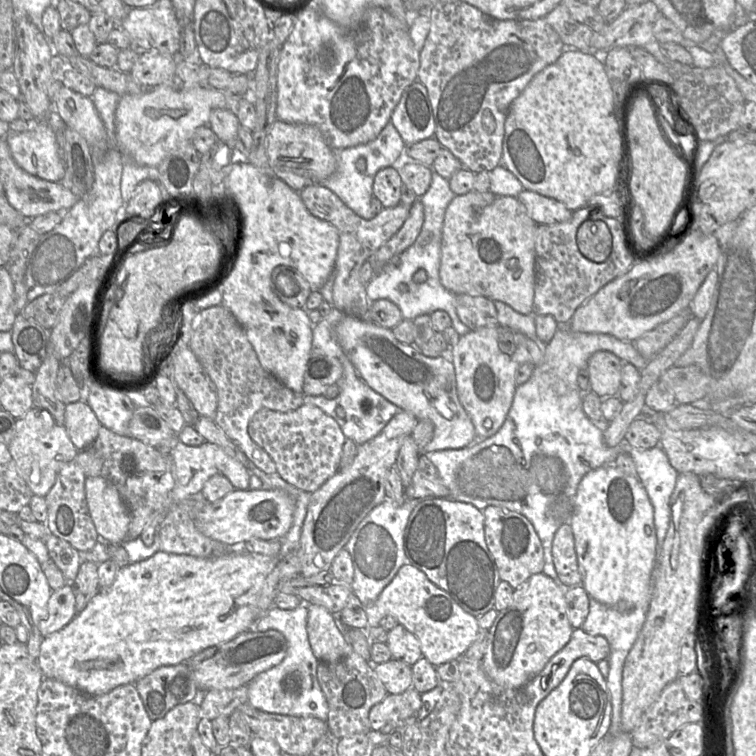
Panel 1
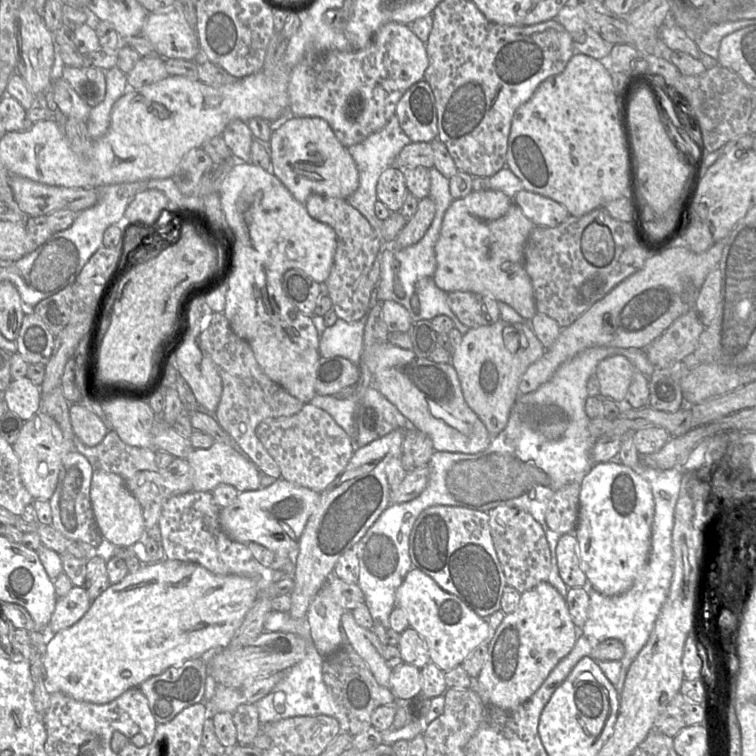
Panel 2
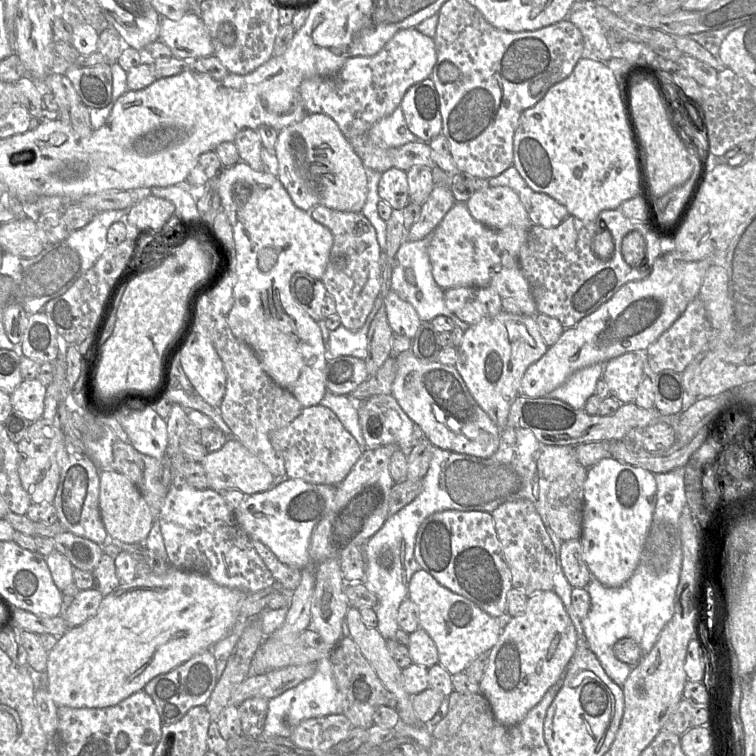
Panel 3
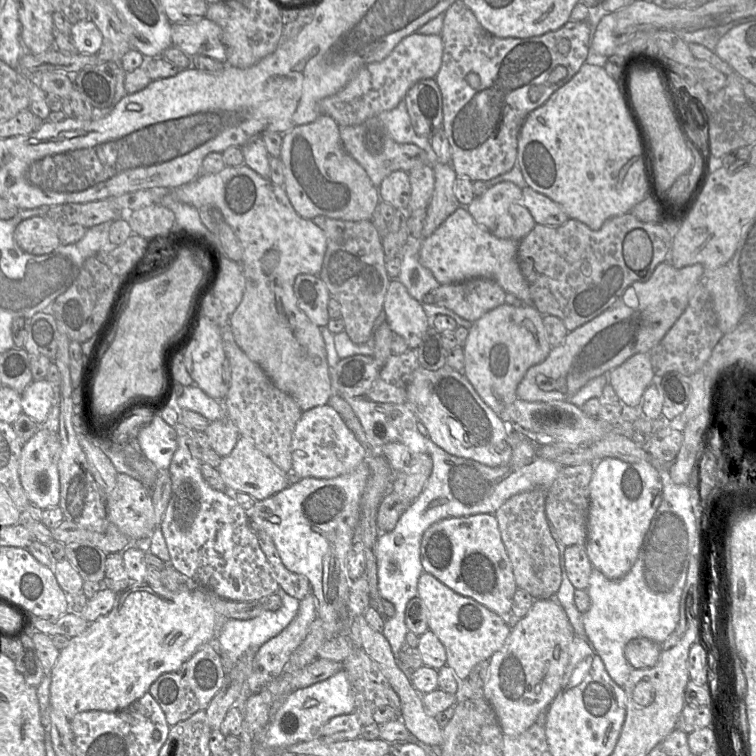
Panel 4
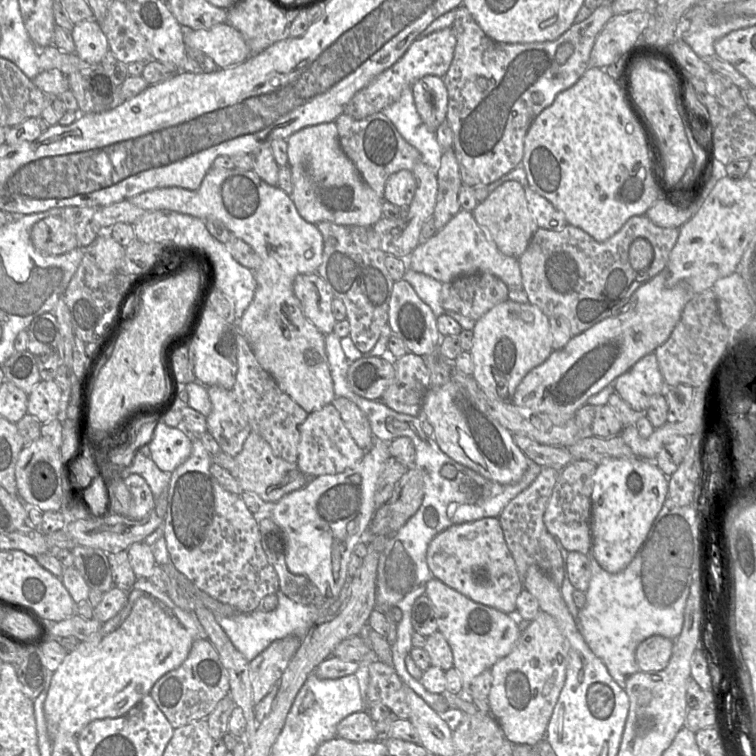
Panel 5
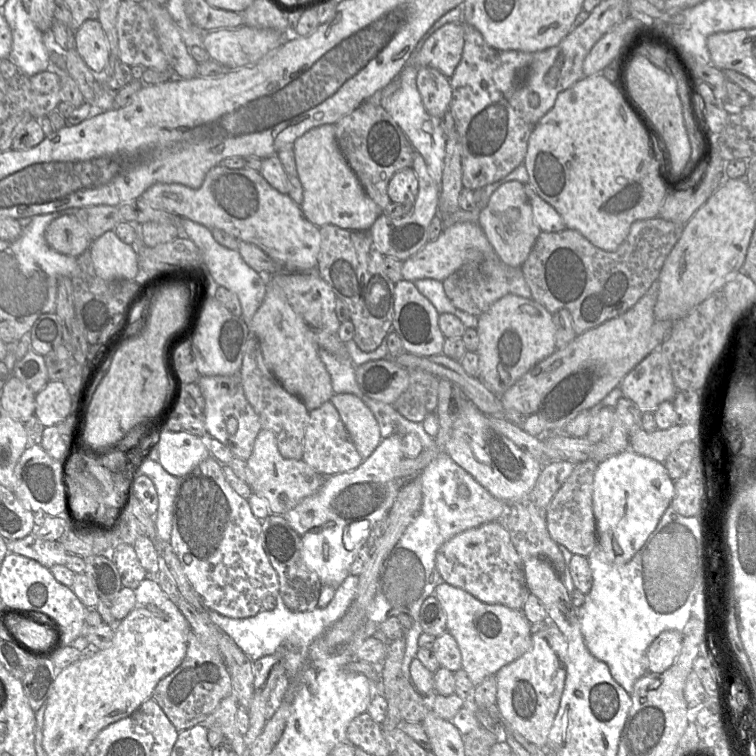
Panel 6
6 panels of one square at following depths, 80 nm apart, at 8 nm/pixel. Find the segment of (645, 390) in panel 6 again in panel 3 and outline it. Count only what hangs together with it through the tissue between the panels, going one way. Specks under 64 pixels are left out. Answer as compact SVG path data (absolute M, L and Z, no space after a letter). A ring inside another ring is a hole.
M625 353L604 364L602 379L621 404L632 403L645 376L643 353Z

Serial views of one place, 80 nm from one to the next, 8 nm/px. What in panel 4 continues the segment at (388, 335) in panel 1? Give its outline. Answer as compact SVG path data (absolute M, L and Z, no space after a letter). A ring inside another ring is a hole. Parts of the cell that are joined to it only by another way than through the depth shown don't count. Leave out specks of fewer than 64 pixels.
M446 365L435 371L418 367L410 375L405 404L424 424L428 437L447 453L489 467L503 466L510 461L508 426L482 400L463 372Z

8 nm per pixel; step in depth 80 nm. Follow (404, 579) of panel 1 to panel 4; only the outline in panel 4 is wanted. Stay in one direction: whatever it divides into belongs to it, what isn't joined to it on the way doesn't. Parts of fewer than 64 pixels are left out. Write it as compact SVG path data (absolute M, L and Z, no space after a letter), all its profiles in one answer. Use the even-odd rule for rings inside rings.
M423 572L418 580L417 597L426 606L428 628L446 650L446 666L450 667L459 680L468 679L472 668L479 662L490 659L505 643L511 627L503 617L492 612L472 598L460 595Z

